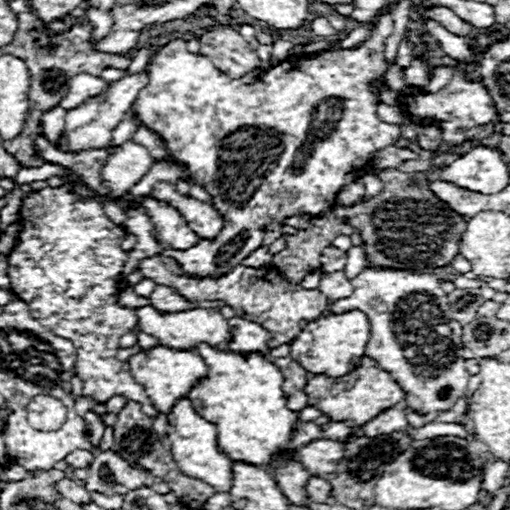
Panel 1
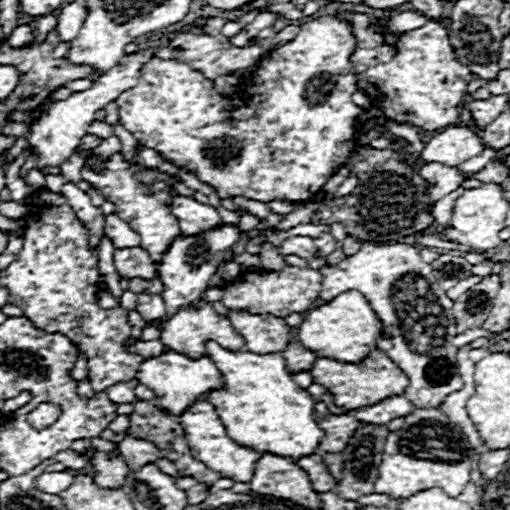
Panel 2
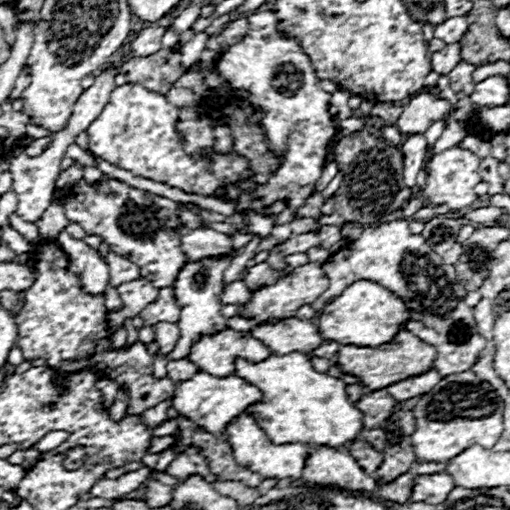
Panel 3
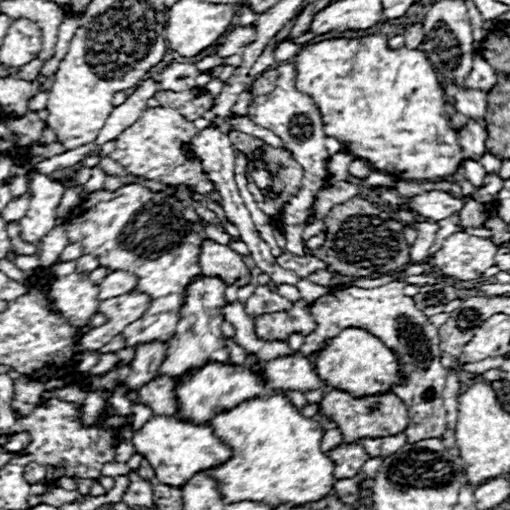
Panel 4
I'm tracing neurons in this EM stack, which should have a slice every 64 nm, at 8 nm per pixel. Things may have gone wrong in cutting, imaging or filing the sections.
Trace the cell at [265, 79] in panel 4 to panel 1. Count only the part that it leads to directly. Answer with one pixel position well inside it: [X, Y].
[230, 51]

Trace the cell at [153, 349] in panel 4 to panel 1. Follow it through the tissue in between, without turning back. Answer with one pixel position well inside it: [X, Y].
[167, 299]

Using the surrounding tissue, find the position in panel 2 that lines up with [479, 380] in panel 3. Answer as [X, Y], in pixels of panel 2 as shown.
[450, 425]

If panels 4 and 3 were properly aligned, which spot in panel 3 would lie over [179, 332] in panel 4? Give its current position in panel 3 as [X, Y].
[186, 318]

